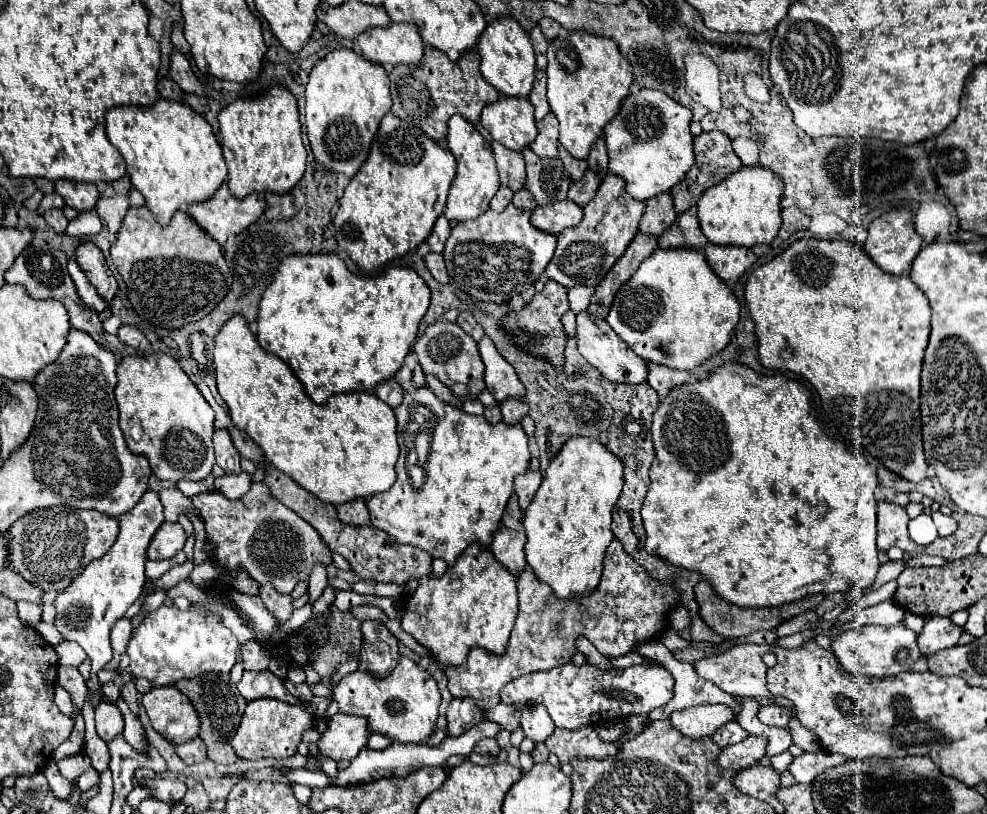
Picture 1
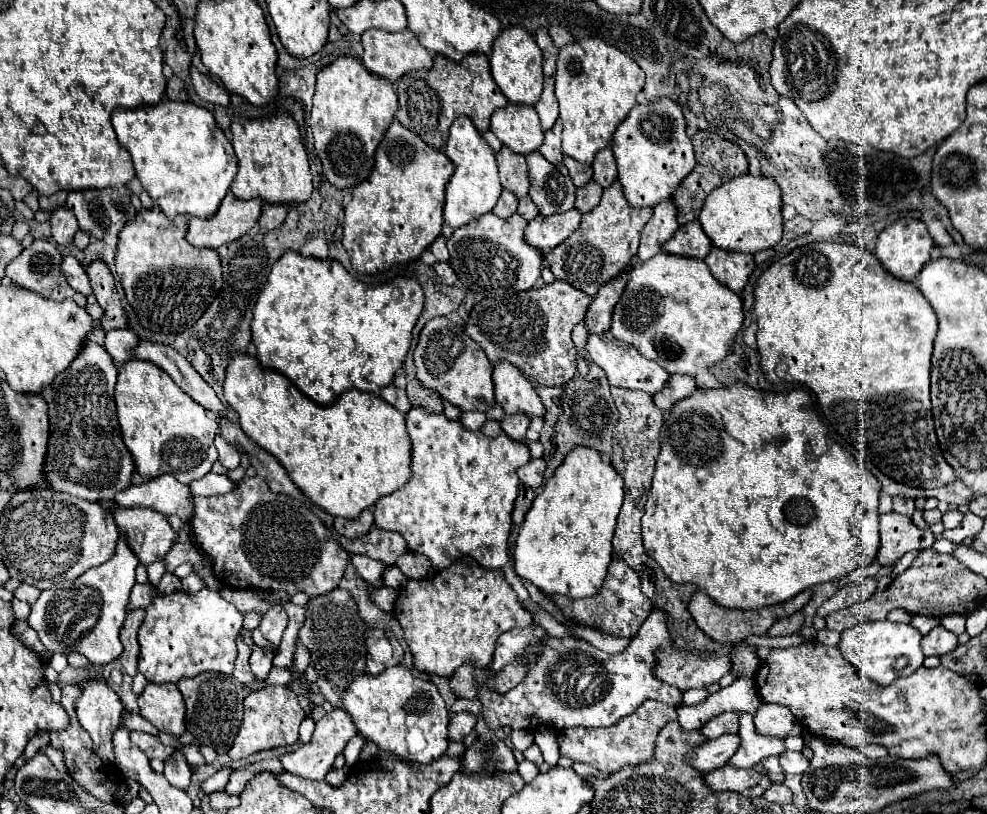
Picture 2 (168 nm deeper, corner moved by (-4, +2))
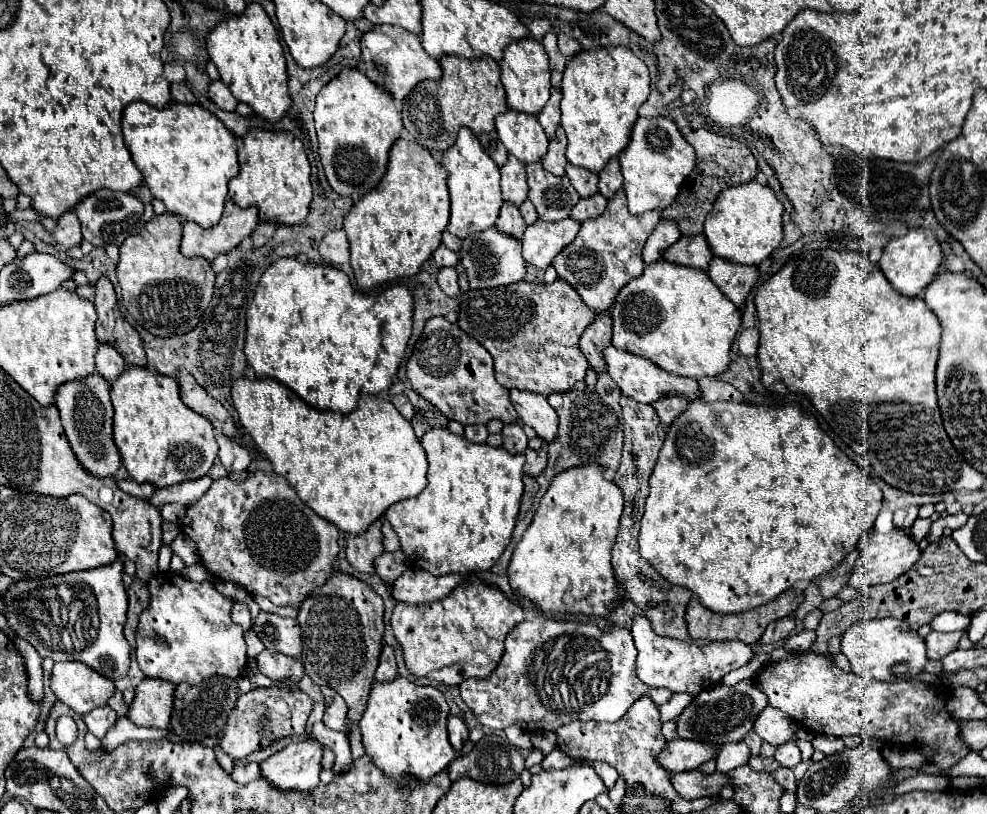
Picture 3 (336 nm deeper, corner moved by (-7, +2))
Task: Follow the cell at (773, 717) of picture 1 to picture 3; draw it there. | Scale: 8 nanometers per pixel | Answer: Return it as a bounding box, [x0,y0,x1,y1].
[754,705,800,745]

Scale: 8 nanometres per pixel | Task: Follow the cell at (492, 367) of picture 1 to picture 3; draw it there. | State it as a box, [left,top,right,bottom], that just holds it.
[510,391,558,443]

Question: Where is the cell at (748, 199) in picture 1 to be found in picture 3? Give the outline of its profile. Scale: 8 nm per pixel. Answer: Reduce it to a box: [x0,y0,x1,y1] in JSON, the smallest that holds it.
[704,181,784,265]

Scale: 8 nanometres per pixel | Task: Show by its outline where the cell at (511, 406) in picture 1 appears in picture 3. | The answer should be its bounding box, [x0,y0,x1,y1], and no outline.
[502,423,528,455]

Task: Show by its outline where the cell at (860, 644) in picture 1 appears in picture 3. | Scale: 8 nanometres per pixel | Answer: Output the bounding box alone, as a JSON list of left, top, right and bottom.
[842,619,928,681]

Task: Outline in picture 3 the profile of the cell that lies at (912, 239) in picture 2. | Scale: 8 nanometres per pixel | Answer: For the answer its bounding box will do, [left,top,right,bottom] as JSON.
[878,227,942,297]

